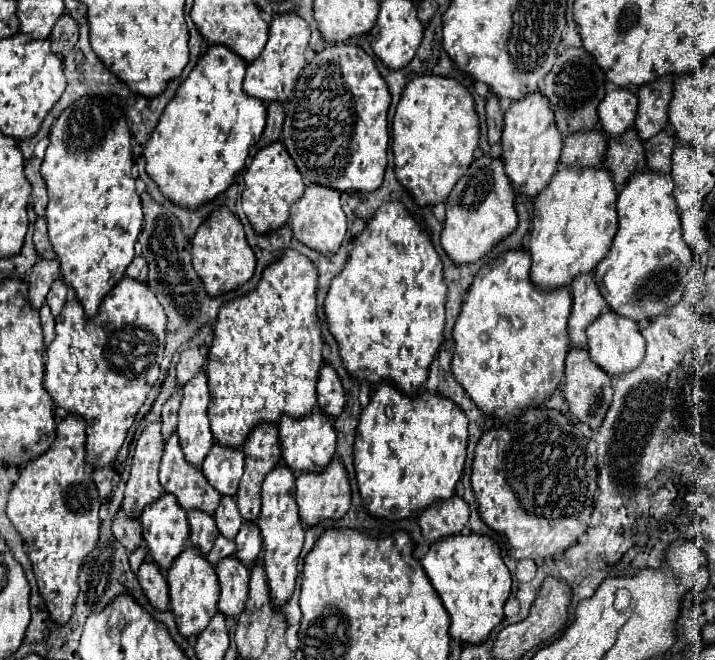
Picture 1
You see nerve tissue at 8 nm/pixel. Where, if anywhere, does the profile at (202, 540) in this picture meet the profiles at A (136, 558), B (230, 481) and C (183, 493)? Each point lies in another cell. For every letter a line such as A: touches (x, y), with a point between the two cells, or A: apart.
A: apart
B: apart
C: touches (201, 510)

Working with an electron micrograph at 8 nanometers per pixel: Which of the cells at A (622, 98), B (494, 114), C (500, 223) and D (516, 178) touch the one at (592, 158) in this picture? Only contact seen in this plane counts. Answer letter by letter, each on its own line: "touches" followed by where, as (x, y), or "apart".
A: touches (603, 130)
B: apart
C: apart
D: touches (560, 151)

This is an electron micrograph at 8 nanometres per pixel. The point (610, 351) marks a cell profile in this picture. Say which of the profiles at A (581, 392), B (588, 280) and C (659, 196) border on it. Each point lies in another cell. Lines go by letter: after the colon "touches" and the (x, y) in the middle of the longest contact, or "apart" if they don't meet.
A: touches (597, 364)
B: touches (589, 324)
C: touches (625, 316)

